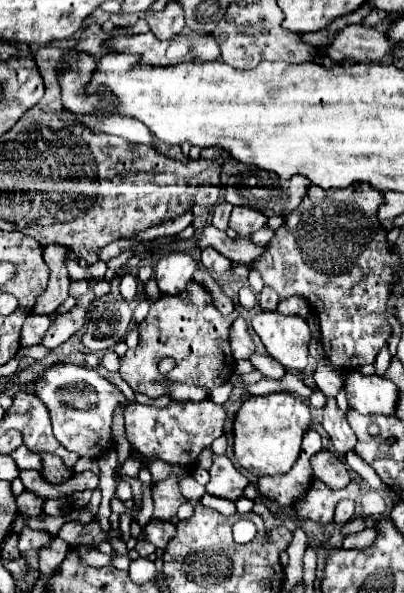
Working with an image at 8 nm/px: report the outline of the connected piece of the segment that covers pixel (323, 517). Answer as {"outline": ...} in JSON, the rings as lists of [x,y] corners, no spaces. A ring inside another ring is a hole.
{"outline":[[[312,479],[306,493],[298,497],[298,501],[294,501],[292,507],[300,517],[326,525],[326,523],[332,523],[336,503],[342,499],[358,499],[360,489],[362,489],[360,481],[350,481],[344,489],[334,491],[334,489],[328,489],[326,483],[320,483],[320,479]]]}

